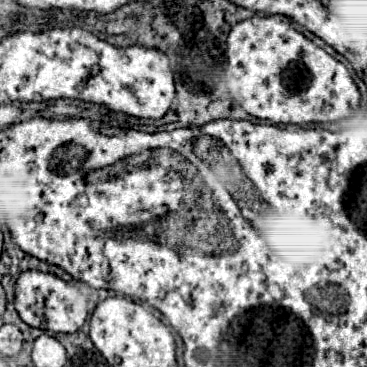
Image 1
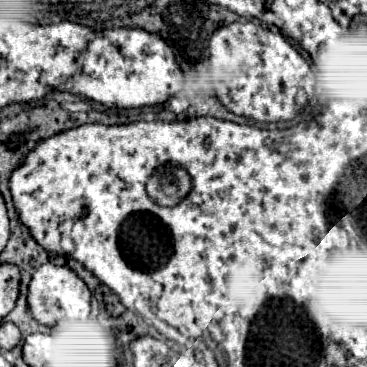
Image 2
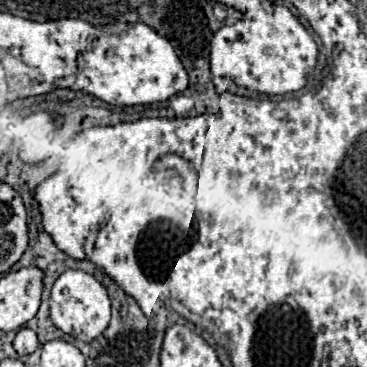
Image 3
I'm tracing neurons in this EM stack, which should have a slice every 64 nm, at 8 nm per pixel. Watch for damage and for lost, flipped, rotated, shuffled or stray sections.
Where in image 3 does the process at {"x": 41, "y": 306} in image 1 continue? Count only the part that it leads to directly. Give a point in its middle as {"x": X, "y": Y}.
{"x": 76, "y": 304}

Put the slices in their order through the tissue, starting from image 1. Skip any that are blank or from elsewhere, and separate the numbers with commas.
1, 2, 3

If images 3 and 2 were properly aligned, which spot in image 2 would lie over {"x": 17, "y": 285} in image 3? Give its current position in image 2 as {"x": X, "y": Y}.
{"x": 0, "y": 277}

